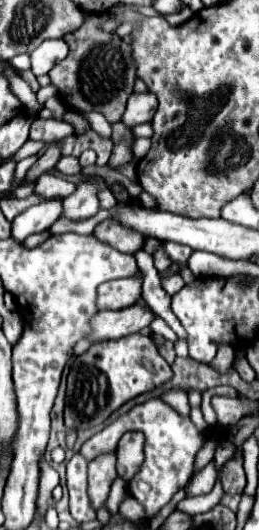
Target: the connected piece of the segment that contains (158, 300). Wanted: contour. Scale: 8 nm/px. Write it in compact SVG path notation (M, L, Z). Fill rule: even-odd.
M137 250L135 260L139 264L139 270L143 272L143 298L149 304L149 308L161 316L179 338L185 338L185 330L181 326L181 322L177 320L177 316L171 312L171 296L161 288L159 284L159 272L153 266L153 256L147 254L145 250Z

